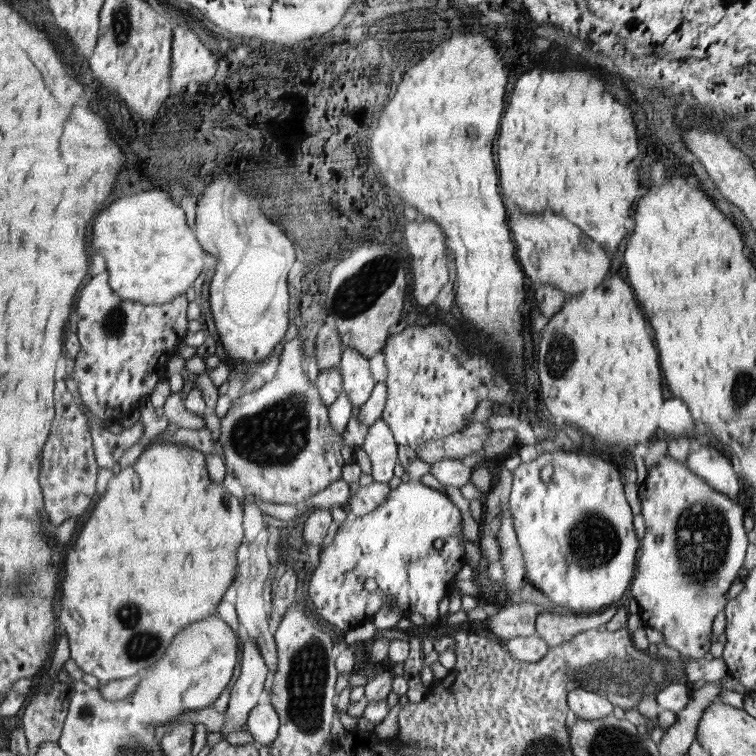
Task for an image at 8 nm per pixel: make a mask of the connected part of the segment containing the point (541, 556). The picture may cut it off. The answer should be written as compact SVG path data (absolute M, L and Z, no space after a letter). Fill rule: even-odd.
M558 452L558 454L544 454L544 458L556 458L556 464L574 464L572 468L552 468L554 473L550 483L545 484L540 479L540 472L542 468L522 468L522 463L513 471L513 483L510 493L510 512L512 518L515 518L515 533L518 535L520 550L523 551L524 562L526 562L527 578L529 582L543 592L552 602L559 606L560 609L568 610L577 615L582 615L584 612L597 612L598 608L602 606L610 606L612 602L620 600L624 596L624 592L628 590L630 582L632 582L632 574L634 574L634 566L636 566L636 554L640 548L638 536L634 532L634 524L632 524L632 510L630 504L624 496L624 484L620 482L618 470L608 464L606 460L594 455L581 455L580 453L572 454L572 452Z

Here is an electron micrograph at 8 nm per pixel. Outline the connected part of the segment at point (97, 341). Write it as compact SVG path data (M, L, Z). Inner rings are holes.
M102 271L93 276L92 282L84 286L76 305L78 312L76 336L80 342L80 352L75 358L73 379L78 392L90 414L105 424L107 420L120 420L138 406L138 402L149 396L155 386L166 379L166 364L174 356L174 346L186 336L188 300L181 294L162 305L146 305L123 299L108 284L108 272Z

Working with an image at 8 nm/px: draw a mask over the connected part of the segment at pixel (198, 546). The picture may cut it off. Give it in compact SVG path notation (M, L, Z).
M153 442L150 446L147 446L134 464L113 475L105 492L95 498L92 507L82 518L74 541L68 548L65 548L62 572L64 575L62 575L60 590L57 595L56 621L58 622L58 636L68 637L70 658L75 660L76 664L86 674L96 676L100 686L105 685L110 680L120 680L120 678L134 676L138 672L142 673L150 665L160 661L181 630L198 622L198 620L206 619L206 616L212 614L212 610L220 604L228 586L236 578L236 568L238 568L236 551L244 538L243 518L244 512L242 512L240 500L236 496L228 494L223 483L210 480L203 452L182 446L182 444L170 444L170 442Z

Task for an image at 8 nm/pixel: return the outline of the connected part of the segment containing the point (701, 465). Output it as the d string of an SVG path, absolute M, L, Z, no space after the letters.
M714 445L701 447L688 455L688 468L703 478L716 492L733 498L737 496L740 484L730 460Z

